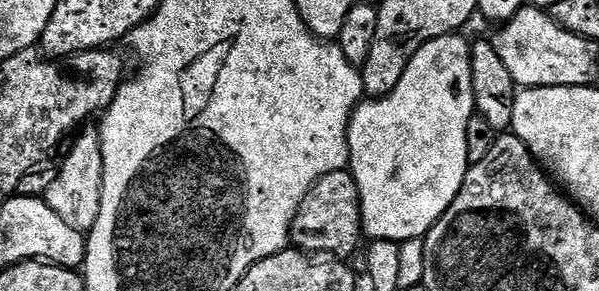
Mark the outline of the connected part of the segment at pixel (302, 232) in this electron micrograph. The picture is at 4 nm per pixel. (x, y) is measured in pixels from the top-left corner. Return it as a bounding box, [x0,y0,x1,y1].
[290,169,362,256]

